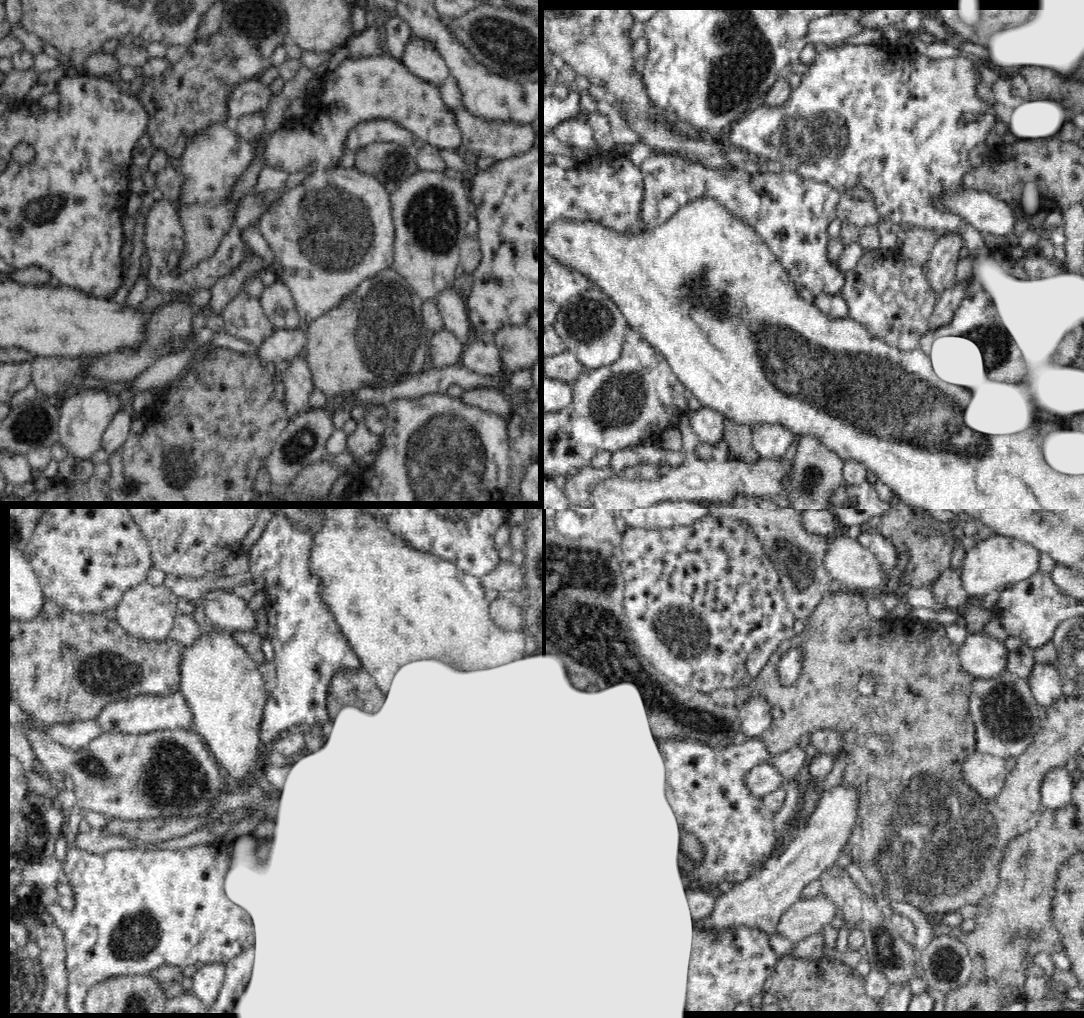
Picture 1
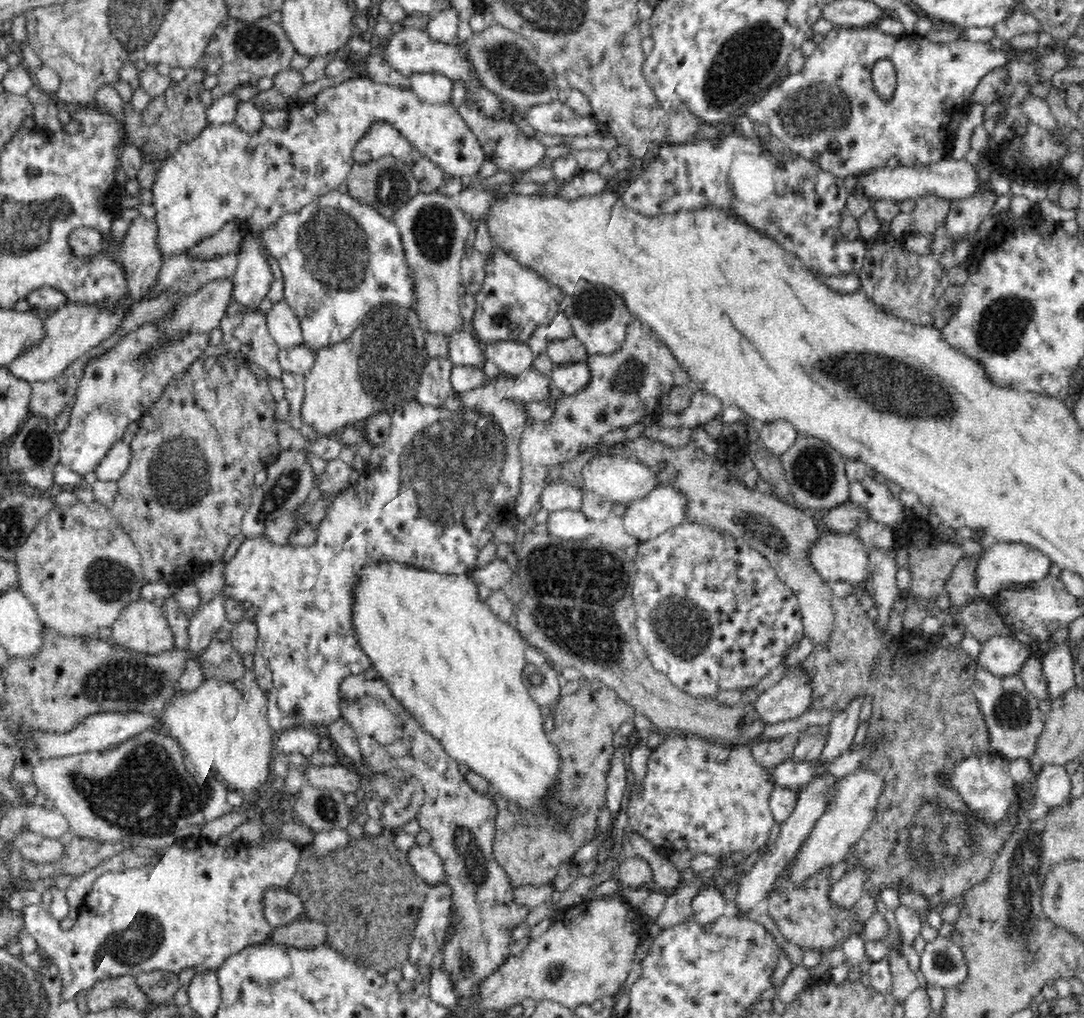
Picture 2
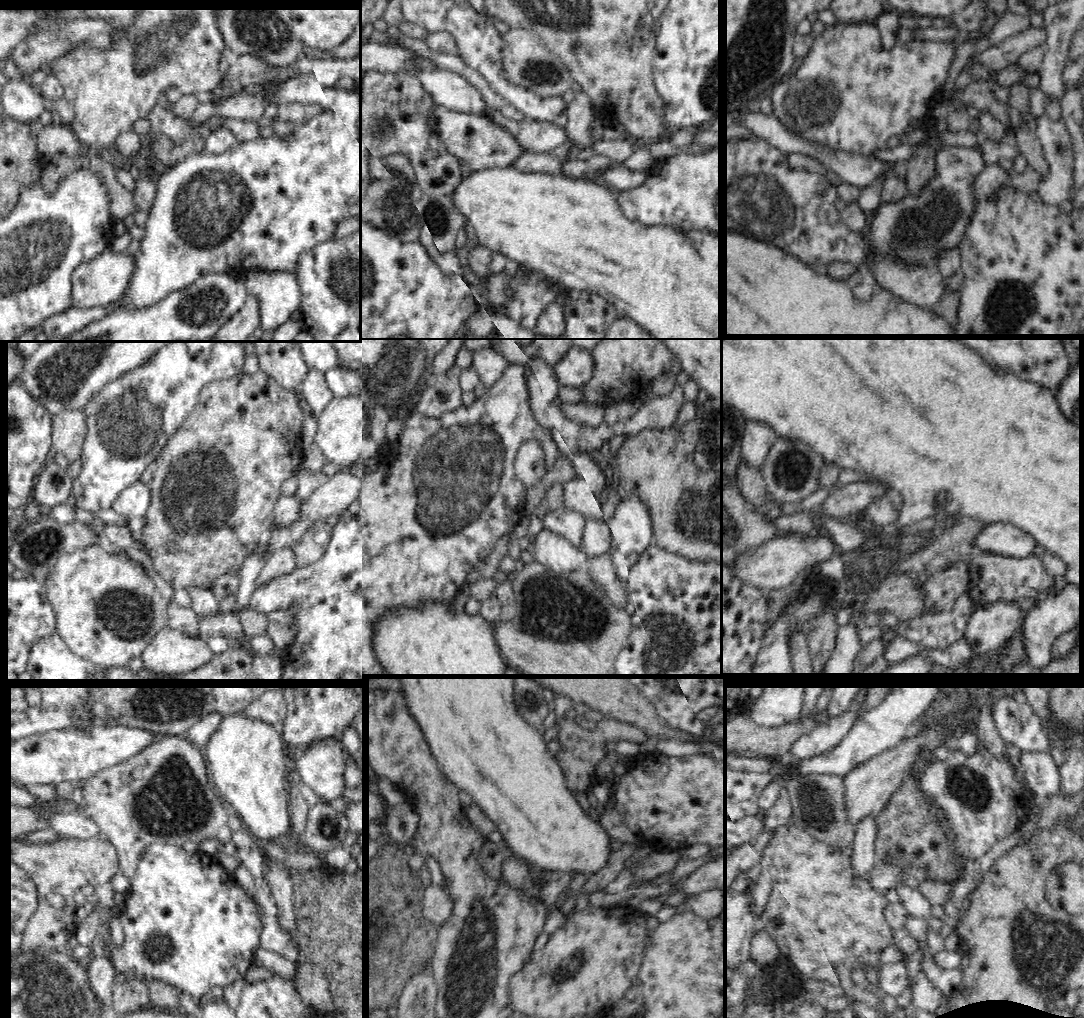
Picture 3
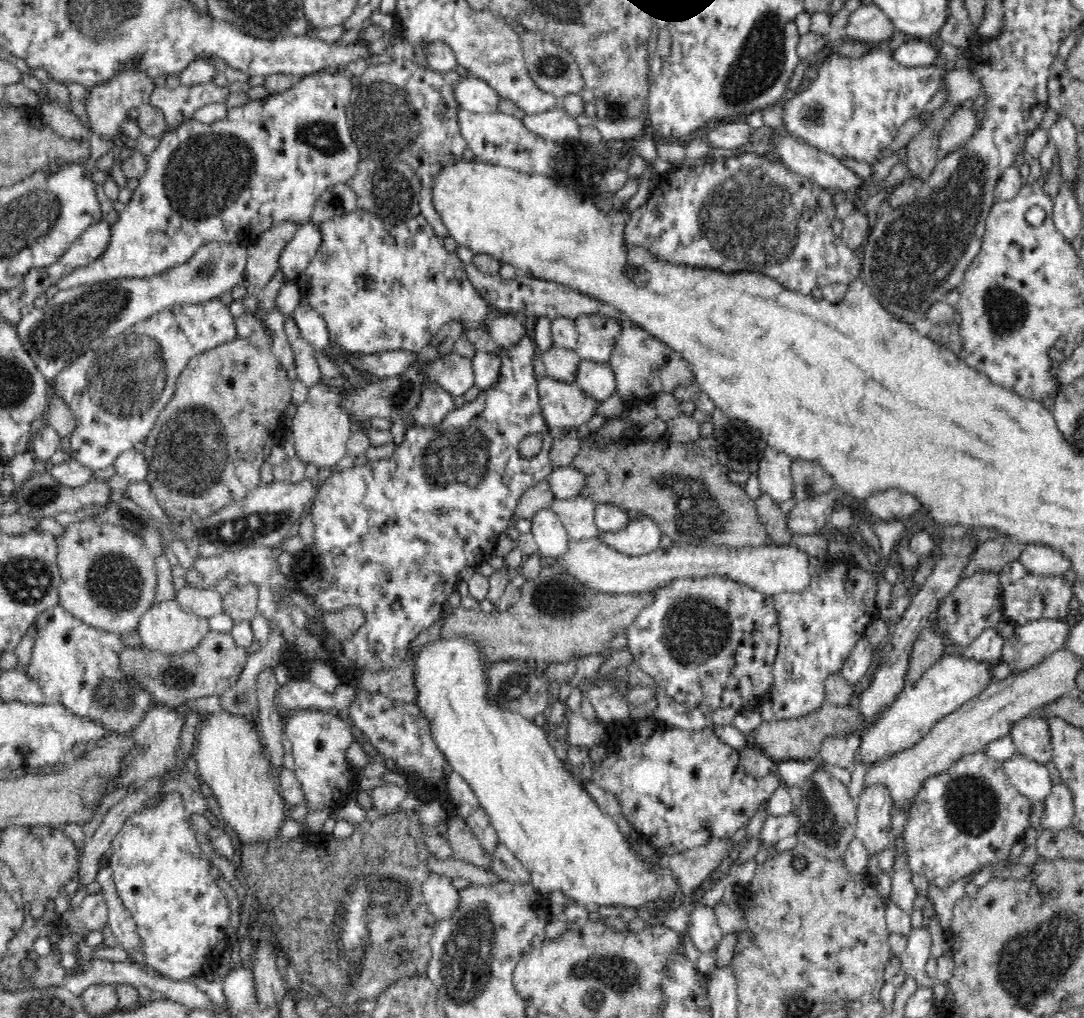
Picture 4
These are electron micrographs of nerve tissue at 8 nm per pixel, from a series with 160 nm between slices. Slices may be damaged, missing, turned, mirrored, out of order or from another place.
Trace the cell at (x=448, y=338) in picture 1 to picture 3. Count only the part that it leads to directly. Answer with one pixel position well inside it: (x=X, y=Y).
(x=443, y=396)

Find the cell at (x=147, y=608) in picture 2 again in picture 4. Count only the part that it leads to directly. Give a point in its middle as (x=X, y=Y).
(x=164, y=627)

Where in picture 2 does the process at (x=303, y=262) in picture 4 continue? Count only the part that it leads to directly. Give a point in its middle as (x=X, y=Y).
(x=253, y=278)

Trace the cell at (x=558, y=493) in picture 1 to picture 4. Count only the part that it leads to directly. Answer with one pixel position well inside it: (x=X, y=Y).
(x=578, y=514)

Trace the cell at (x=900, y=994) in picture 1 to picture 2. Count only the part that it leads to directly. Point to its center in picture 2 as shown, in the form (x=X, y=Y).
(x=905, y=982)

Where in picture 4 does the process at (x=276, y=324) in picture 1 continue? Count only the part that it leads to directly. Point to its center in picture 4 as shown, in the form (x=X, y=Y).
(x=313, y=326)

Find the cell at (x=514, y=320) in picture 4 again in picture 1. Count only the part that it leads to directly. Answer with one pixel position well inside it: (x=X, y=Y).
(x=519, y=346)

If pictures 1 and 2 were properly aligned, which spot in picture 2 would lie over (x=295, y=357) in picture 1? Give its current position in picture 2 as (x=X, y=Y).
(x=293, y=373)

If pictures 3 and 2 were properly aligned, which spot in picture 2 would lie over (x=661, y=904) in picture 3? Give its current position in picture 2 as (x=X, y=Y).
(x=665, y=912)

